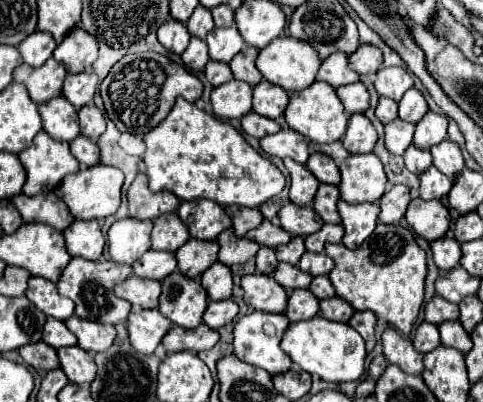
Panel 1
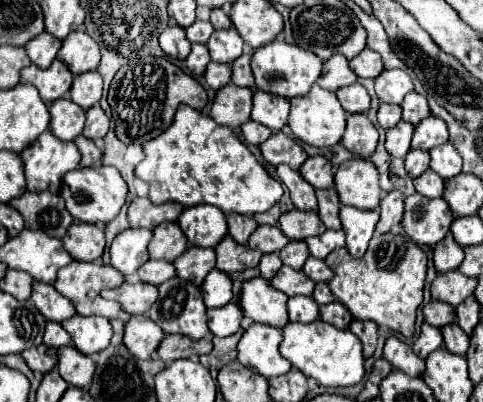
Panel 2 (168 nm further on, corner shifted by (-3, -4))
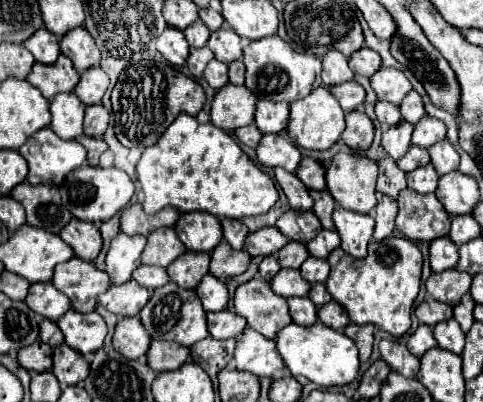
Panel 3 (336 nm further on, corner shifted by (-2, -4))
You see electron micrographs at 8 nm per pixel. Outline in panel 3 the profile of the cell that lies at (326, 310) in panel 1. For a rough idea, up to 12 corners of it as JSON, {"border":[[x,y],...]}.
{"border":[[333,302],[317,316],[325,326],[343,332],[349,324],[345,308]]}

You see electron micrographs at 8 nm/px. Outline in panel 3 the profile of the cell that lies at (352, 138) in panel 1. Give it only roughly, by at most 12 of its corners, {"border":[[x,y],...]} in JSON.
{"border":[[363,112],[345,114],[341,140],[353,150],[367,150],[373,122]]}

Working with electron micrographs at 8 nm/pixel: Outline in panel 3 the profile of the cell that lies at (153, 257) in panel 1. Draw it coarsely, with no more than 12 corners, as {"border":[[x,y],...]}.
{"border":[[141,264],[135,282],[149,290],[169,282],[165,268]]}

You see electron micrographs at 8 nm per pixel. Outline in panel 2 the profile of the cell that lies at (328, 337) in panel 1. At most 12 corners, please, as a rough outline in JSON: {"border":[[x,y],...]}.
{"border":[[288,322],[280,354],[322,386],[364,378],[360,340]]}

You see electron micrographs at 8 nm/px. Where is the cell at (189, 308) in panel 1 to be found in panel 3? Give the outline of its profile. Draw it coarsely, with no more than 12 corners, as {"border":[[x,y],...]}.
{"border":[[173,282],[139,312],[151,340],[191,348],[209,336],[195,290]]}

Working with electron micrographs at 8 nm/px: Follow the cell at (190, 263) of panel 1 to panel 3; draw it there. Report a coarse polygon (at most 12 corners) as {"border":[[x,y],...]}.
{"border":[[185,252],[167,266],[171,282],[195,288],[209,272],[209,254]]}

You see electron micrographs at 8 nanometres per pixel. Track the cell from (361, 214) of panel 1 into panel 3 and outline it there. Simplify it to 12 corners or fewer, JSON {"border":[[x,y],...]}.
{"border":[[333,212],[341,248],[353,258],[367,256],[375,220],[369,214]]}

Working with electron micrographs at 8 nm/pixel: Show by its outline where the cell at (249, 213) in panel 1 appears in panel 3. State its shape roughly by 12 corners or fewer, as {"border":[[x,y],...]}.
{"border":[[221,220],[223,238],[241,250],[247,226],[239,220]]}

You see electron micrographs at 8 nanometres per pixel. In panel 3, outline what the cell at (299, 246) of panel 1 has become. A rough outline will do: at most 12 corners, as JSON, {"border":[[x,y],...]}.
{"border":[[289,242],[277,252],[281,268],[299,268],[309,258],[303,244]]}

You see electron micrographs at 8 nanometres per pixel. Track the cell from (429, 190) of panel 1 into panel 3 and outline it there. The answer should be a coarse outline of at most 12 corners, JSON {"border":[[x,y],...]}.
{"border":[[433,164],[407,174],[409,188],[419,194],[435,192],[439,174]]}

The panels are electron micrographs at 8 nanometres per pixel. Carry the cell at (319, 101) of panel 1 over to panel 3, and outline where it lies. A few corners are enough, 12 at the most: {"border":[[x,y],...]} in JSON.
{"border":[[325,86],[291,104],[287,134],[301,148],[327,150],[345,112]]}

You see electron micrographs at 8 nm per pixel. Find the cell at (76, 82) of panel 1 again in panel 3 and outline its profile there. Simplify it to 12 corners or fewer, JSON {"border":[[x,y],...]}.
{"border":[[101,68],[81,74],[75,94],[83,104],[99,104],[109,86]]}

